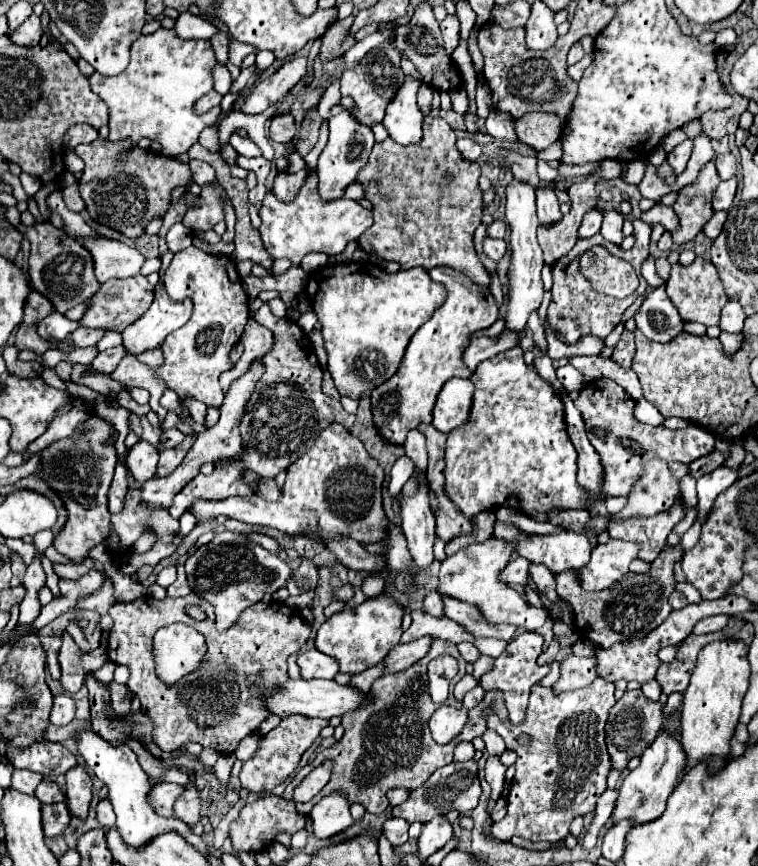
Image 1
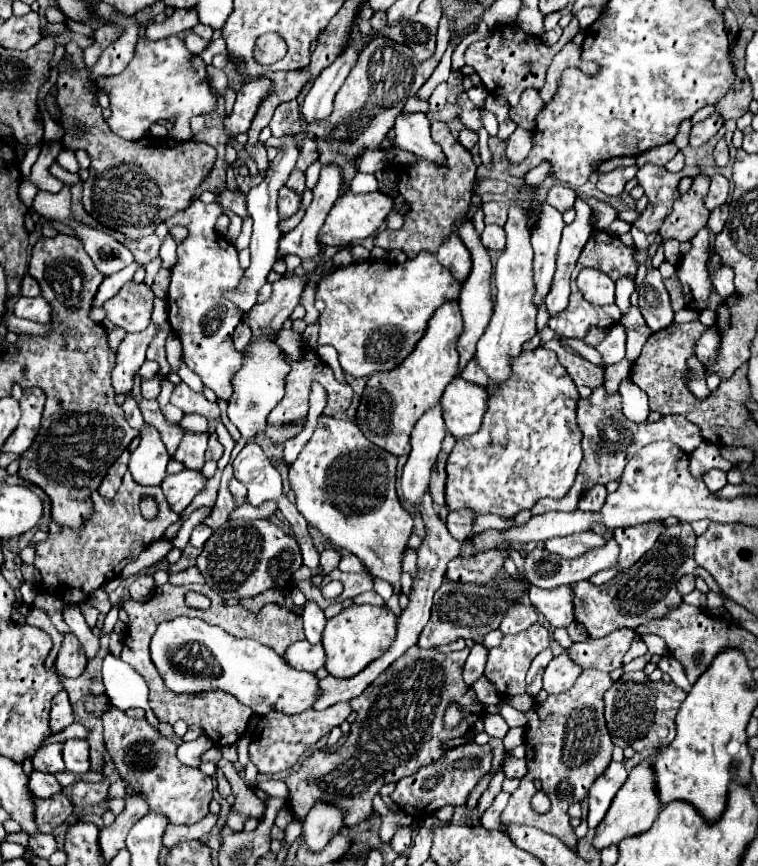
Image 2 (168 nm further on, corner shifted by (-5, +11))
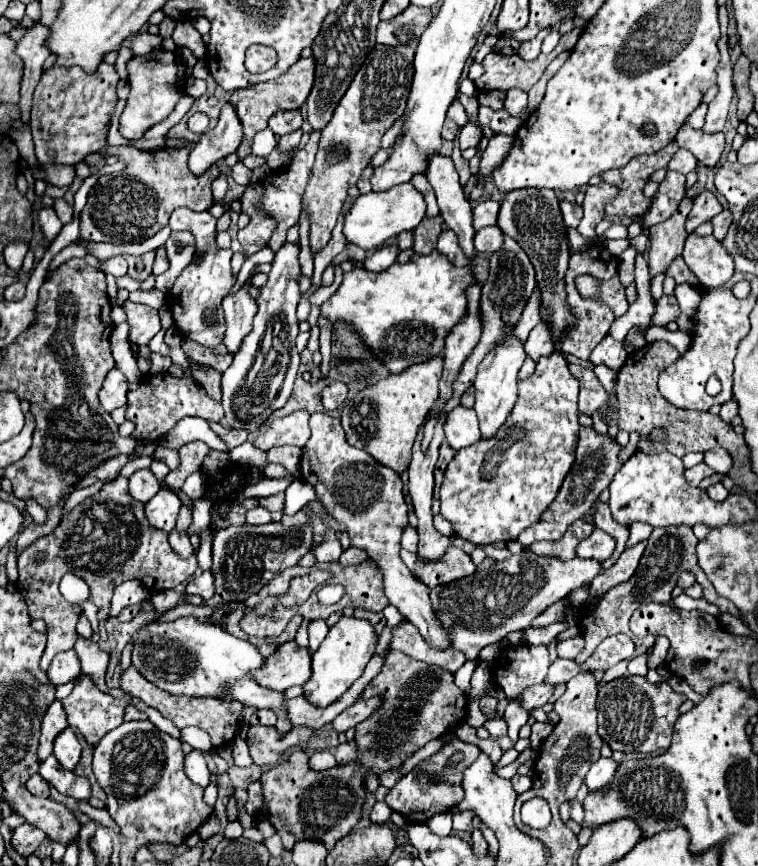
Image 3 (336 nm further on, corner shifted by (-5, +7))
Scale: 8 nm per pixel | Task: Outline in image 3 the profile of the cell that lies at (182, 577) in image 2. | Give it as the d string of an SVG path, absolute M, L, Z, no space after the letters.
M202 572L194 580L190 580L186 584L186 592L188 594L198 594L198 596L210 600L214 596L214 578L212 578L212 574L210 572Z

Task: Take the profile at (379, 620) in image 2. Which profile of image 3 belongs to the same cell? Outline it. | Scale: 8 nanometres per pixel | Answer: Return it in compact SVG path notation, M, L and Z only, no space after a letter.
M342 616L328 632L320 648L312 654L312 676L304 684L304 696L316 706L328 706L338 696L342 696L354 680L358 680L376 652L378 634L372 624L364 618Z

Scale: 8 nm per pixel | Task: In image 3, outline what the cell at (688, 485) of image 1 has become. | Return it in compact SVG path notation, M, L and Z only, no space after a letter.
M635 522L632 524L629 527L630 535L626 543L626 548L634 546L643 540L647 540L650 537L652 530L653 527L648 524L641 522Z

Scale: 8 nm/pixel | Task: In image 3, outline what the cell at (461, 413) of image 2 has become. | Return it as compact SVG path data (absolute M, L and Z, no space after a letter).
M458 404L446 416L444 434L446 434L446 442L454 450L460 450L460 448L466 448L466 446L472 446L474 442L478 442L480 440L480 428L478 428L476 412L472 408Z

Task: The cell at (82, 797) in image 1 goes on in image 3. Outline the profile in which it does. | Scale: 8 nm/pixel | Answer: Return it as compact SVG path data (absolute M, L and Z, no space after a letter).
M66 728L54 740L54 756L66 770L74 770L76 768L76 764L80 760L80 752L82 752L80 740L70 728Z

